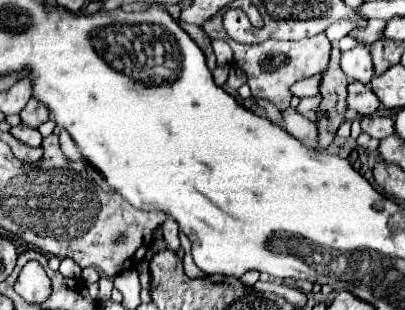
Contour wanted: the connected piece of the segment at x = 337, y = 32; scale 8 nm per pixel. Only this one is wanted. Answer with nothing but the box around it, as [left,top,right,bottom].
[326,19,368,43]

